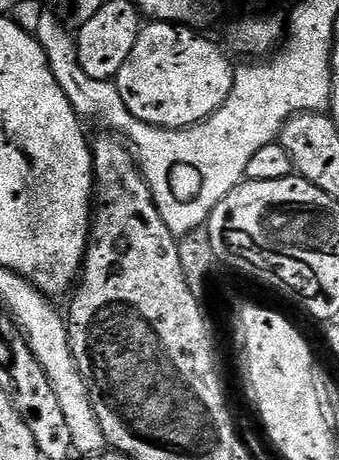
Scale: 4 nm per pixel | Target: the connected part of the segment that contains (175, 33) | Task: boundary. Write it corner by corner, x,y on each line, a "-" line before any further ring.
148,22
143,25
134,42
134,50
130,50
130,58
122,62
122,70
114,77
118,94
122,94
122,102
126,102
126,110
147,124
159,128
189,128
192,124
200,124
210,118
226,102
232,89
234,64
224,57
225,49
211,44
199,31
179,24

